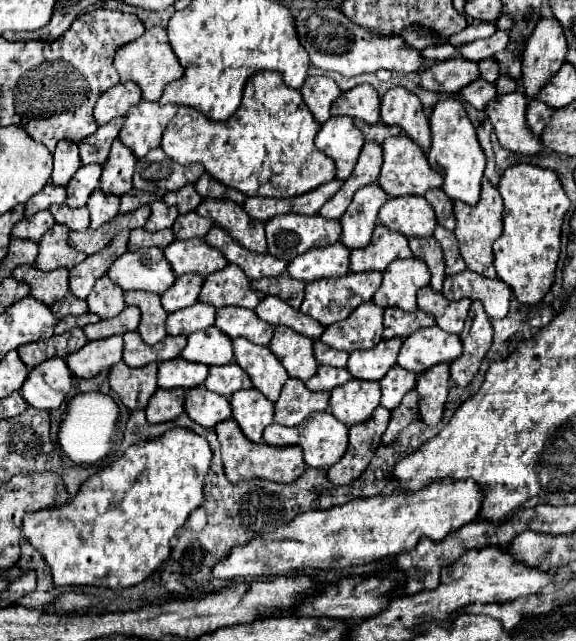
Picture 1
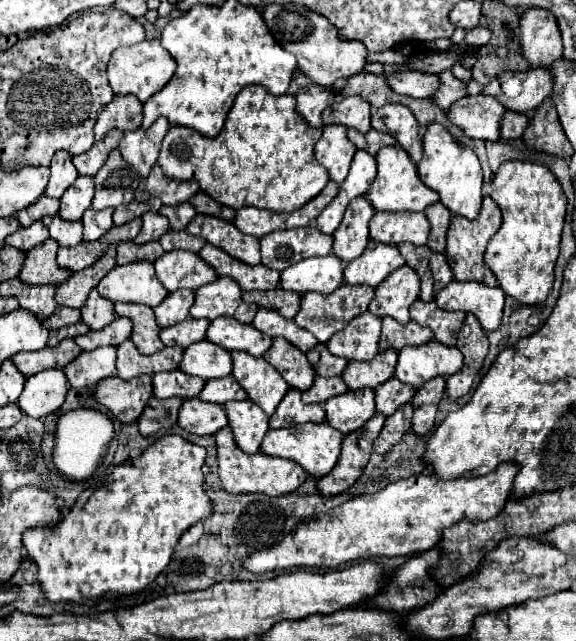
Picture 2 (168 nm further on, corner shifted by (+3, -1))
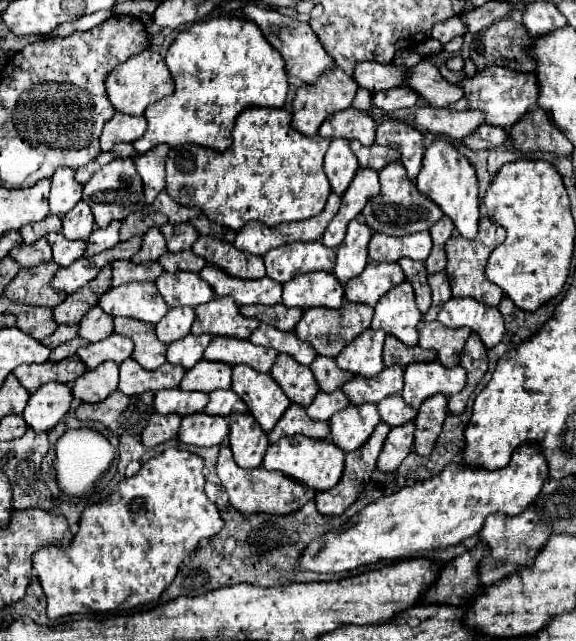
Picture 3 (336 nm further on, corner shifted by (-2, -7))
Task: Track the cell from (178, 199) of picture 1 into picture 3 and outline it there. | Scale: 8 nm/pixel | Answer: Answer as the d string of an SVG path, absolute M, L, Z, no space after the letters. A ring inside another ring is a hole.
M166 222L160 230L168 242L168 250L174 250L174 252L190 250L192 244L196 242L196 238L200 236L198 230L190 222L182 222L182 224Z

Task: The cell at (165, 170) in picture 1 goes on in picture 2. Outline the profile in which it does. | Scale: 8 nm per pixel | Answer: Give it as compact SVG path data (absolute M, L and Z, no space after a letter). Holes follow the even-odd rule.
M155 166L151 174L139 184L135 196L139 202L147 202L149 198L161 198L165 206L173 206L173 204L183 204L197 190L199 190L197 182L175 182L167 178L159 166Z

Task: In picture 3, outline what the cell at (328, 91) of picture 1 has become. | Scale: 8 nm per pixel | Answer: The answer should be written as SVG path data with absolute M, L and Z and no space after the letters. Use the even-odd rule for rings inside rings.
M338 66L326 70L320 80L314 86L300 86L296 92L296 98L292 102L292 128L296 128L298 132L306 134L306 136L316 136L320 124L330 116L340 110L344 110L351 106L352 101L358 90L358 85L354 79Z

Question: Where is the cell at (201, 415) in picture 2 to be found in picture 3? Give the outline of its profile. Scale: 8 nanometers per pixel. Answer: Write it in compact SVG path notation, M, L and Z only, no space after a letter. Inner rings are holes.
M206 412L188 414L182 418L182 426L178 430L178 438L186 444L196 446L214 446L228 440L228 418L212 416Z

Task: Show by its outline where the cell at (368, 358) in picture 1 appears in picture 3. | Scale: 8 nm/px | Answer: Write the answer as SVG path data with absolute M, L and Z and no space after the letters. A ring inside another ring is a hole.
M390 366L372 378L354 376L352 380L348 380L342 386L342 390L346 392L346 396L352 404L364 404L364 402L378 404L382 398L402 392L402 386L404 386L402 366Z

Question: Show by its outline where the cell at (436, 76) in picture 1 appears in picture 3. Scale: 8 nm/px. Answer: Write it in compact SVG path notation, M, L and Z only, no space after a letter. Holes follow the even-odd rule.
M400 86L384 92L376 92L372 96L372 104L378 106L384 112L396 112L402 108L410 108L418 102L418 92L414 92L410 86Z

